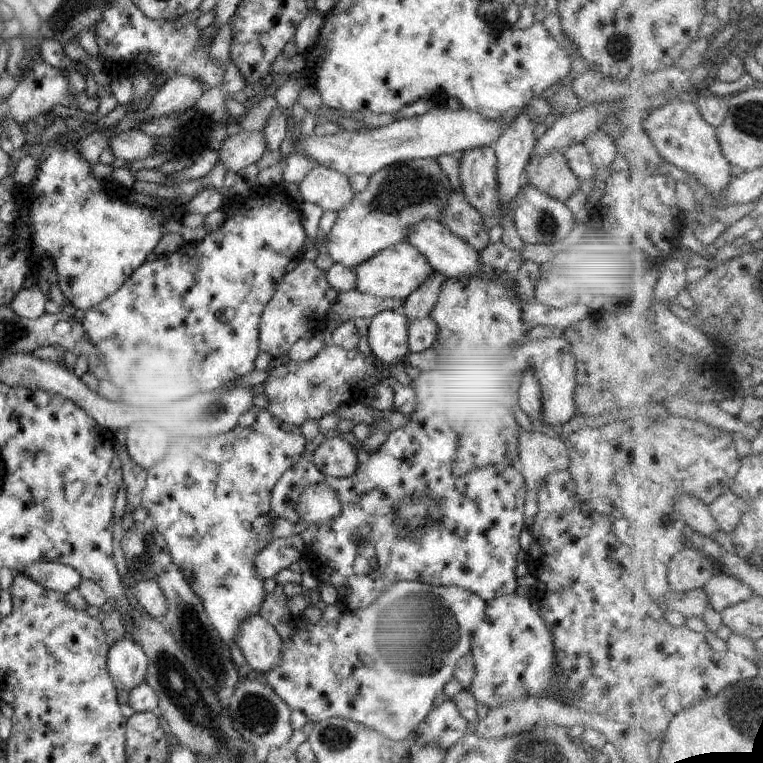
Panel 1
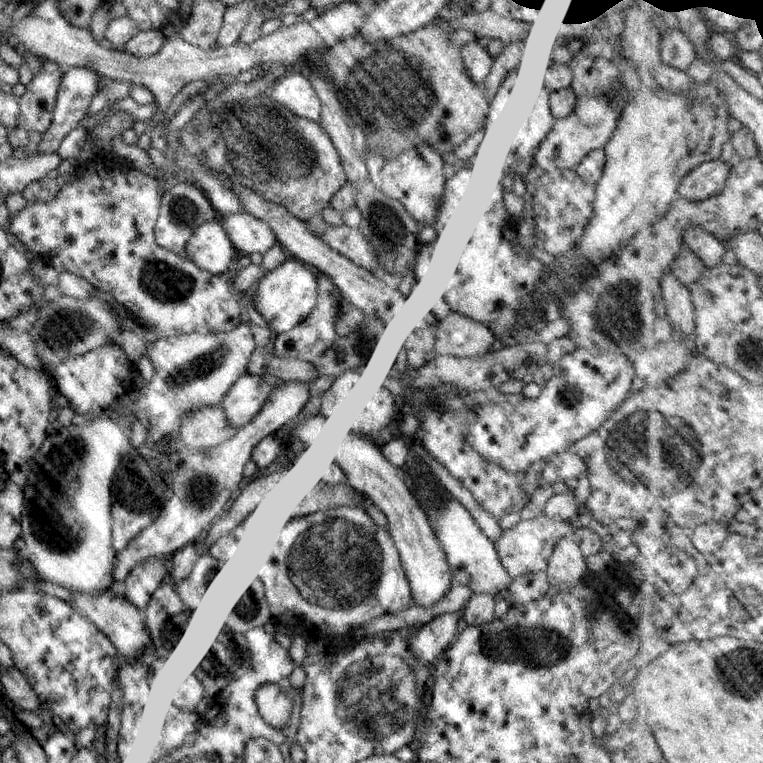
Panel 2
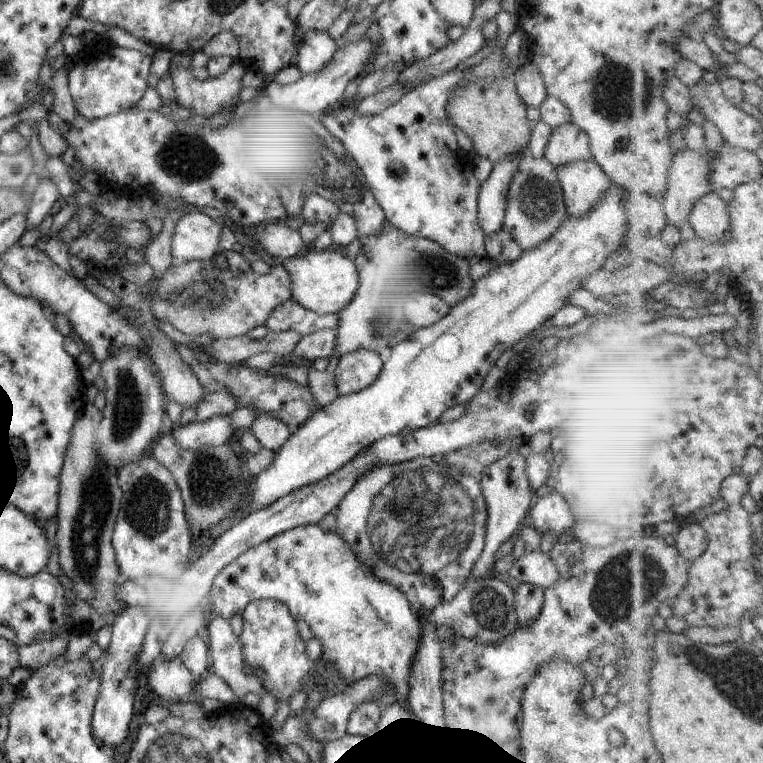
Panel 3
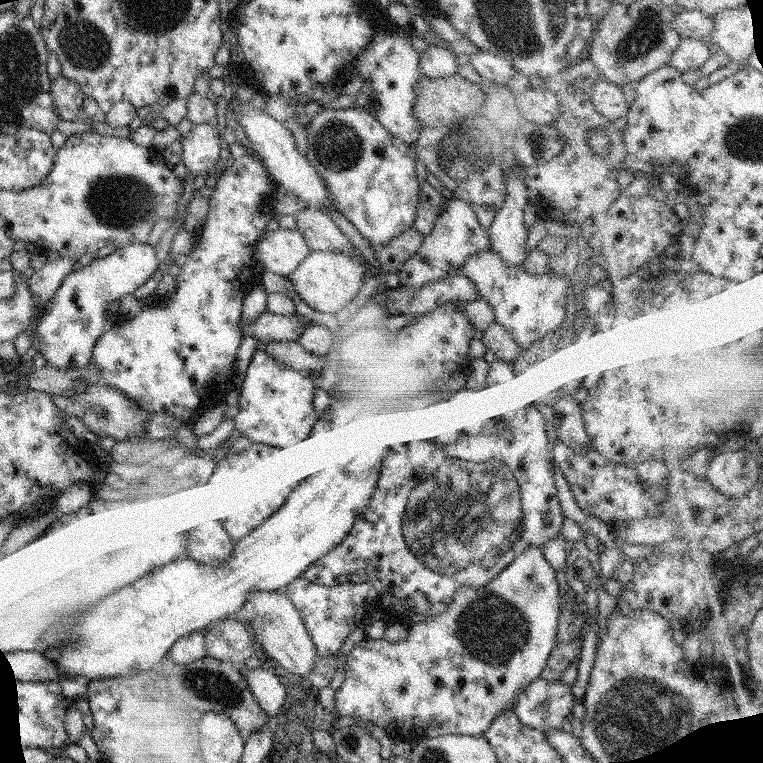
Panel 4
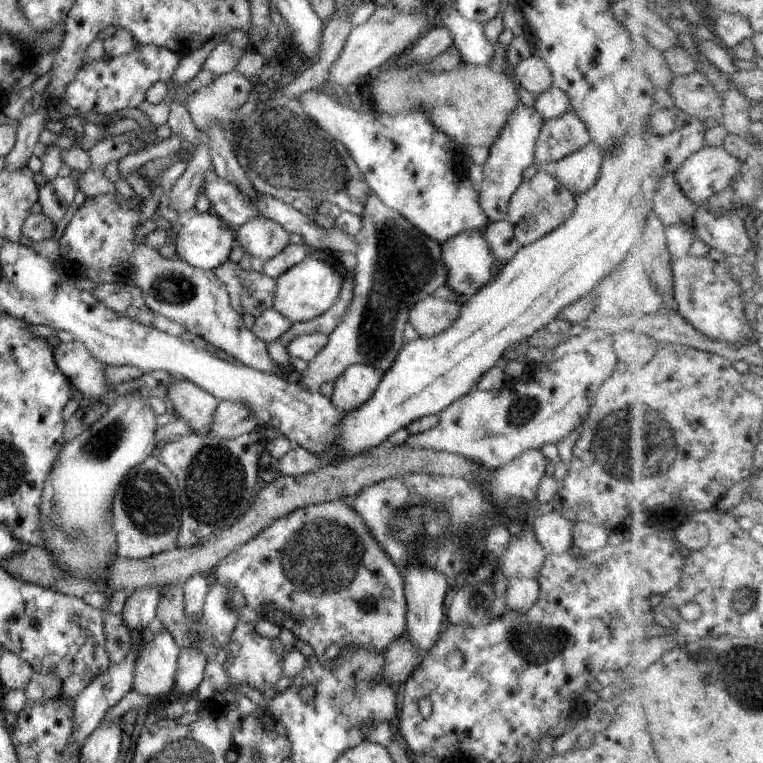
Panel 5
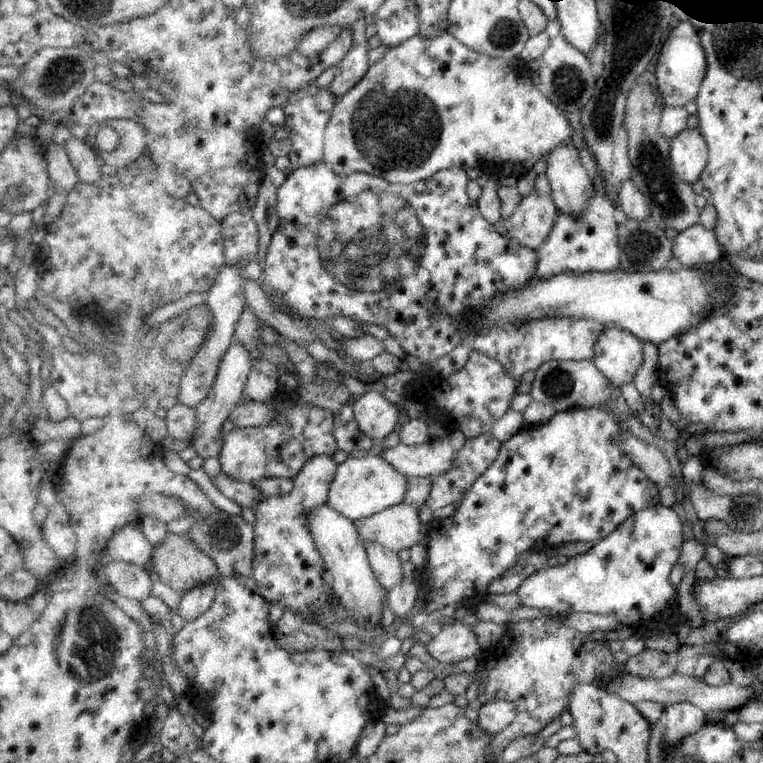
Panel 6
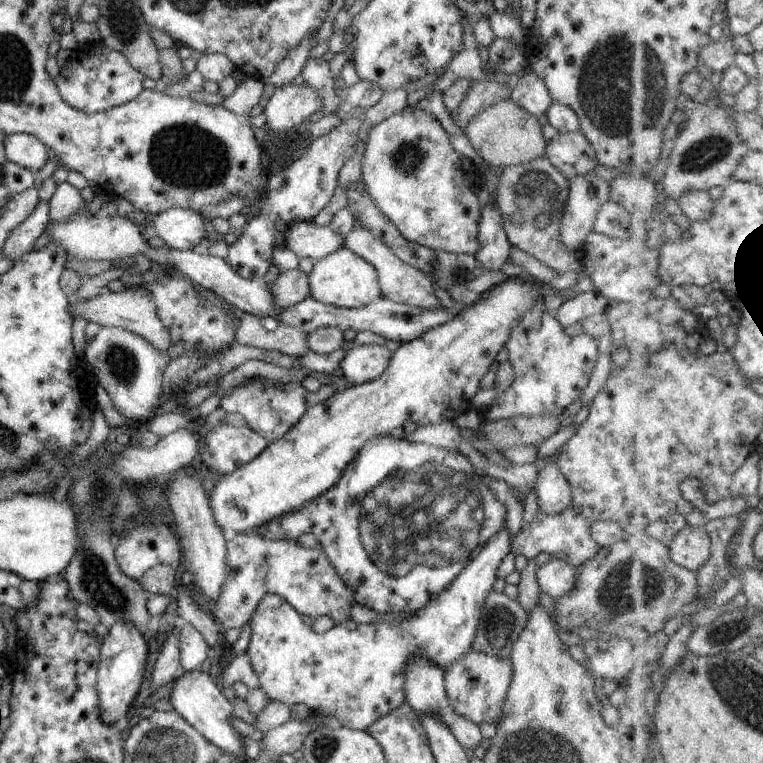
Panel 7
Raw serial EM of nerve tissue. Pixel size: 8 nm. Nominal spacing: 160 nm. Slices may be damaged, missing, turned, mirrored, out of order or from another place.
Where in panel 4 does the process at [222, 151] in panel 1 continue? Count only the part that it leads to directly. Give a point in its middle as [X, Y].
[200, 146]

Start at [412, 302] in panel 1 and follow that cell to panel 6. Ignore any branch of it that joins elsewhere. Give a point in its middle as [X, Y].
[287, 568]

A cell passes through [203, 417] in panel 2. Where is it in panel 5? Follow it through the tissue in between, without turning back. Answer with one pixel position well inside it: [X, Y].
[192, 405]

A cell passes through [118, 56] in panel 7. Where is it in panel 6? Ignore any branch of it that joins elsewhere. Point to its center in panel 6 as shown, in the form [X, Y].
[604, 721]

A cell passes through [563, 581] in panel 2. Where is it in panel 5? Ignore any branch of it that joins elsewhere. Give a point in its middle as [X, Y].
[554, 533]

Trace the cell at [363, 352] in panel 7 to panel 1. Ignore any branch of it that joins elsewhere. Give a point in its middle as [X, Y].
[388, 332]

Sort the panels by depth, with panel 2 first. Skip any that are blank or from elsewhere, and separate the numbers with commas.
2, 5, 3, 7, 4, 6, 1

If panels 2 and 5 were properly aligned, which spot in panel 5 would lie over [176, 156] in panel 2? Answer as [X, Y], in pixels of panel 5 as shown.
[184, 160]

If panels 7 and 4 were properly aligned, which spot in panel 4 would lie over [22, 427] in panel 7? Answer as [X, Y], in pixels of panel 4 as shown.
[42, 508]

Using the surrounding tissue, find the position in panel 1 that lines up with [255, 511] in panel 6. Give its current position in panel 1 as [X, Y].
[480, 229]

